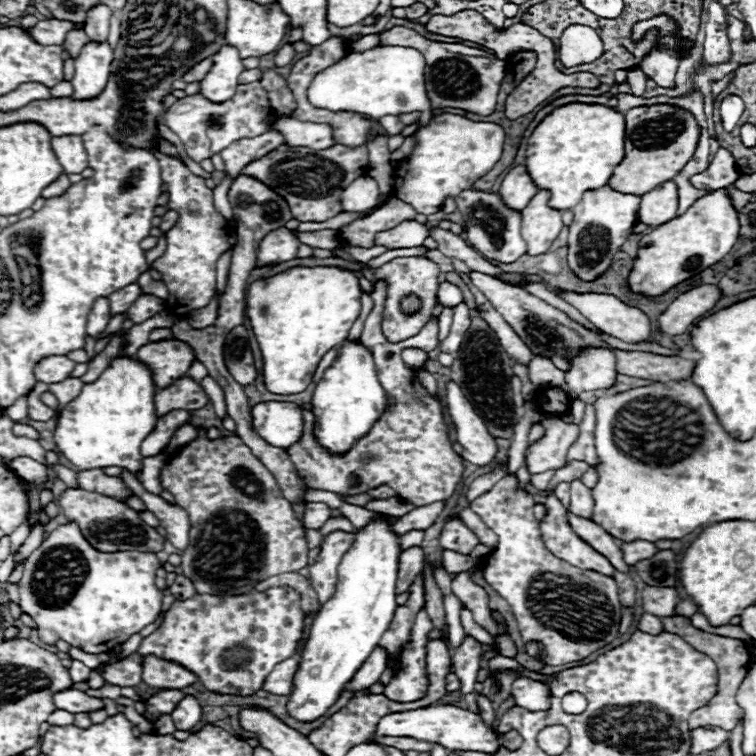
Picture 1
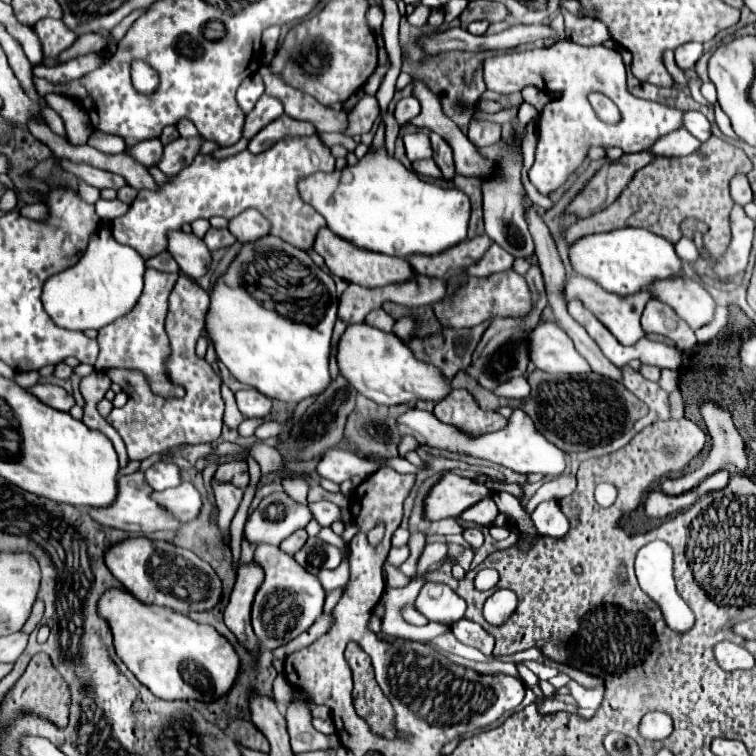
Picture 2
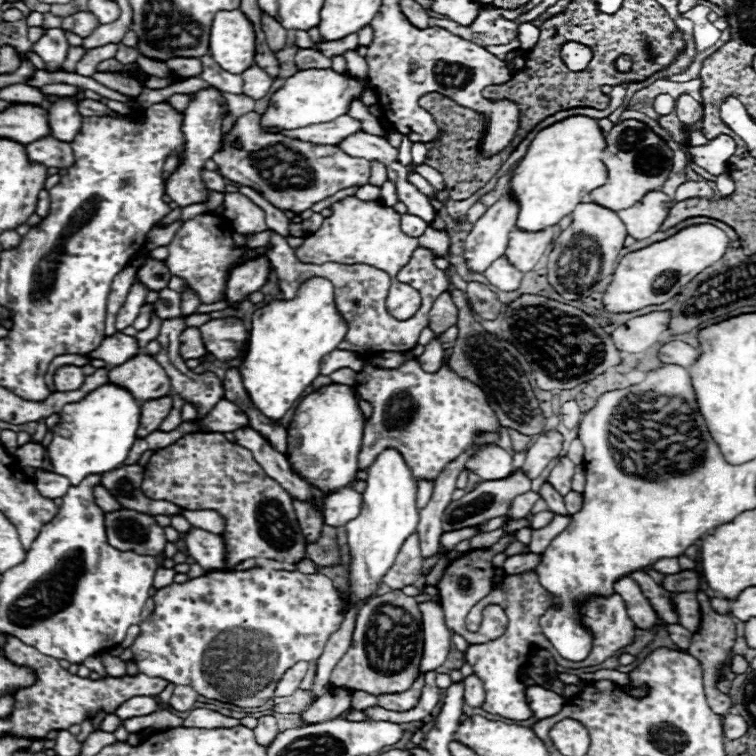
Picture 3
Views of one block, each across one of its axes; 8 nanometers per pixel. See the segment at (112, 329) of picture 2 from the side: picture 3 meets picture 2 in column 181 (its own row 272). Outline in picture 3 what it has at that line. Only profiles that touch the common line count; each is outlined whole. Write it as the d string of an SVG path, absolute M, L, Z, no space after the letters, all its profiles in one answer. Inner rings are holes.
M346 196L340 202L334 202L330 210L332 216L324 218L320 230L304 236L304 244L294 248L294 254L302 264L368 264L396 276L418 248L418 238L412 240L400 232L400 214L378 200L362 202L354 196Z

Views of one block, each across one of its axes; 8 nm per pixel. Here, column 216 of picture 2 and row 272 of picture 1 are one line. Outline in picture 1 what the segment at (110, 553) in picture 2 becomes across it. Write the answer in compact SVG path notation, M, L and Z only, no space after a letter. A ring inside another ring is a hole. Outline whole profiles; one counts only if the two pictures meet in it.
M610 186L594 188L584 192L580 204L572 208L574 222L568 234L568 264L582 280L594 280L612 264L612 256L620 250L624 240L632 234L630 230L638 222L640 196L622 194Z

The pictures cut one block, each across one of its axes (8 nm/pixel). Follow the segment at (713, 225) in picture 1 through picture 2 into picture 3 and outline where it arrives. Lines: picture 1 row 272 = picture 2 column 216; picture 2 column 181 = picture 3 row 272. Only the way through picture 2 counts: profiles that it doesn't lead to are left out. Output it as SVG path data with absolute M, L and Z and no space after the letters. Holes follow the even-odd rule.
M698 224L680 230L668 240L650 244L642 250L626 254L616 266L608 288L604 290L602 304L612 314L636 312L652 304L664 304L676 296L696 274L724 256L728 248L728 236L710 224Z

